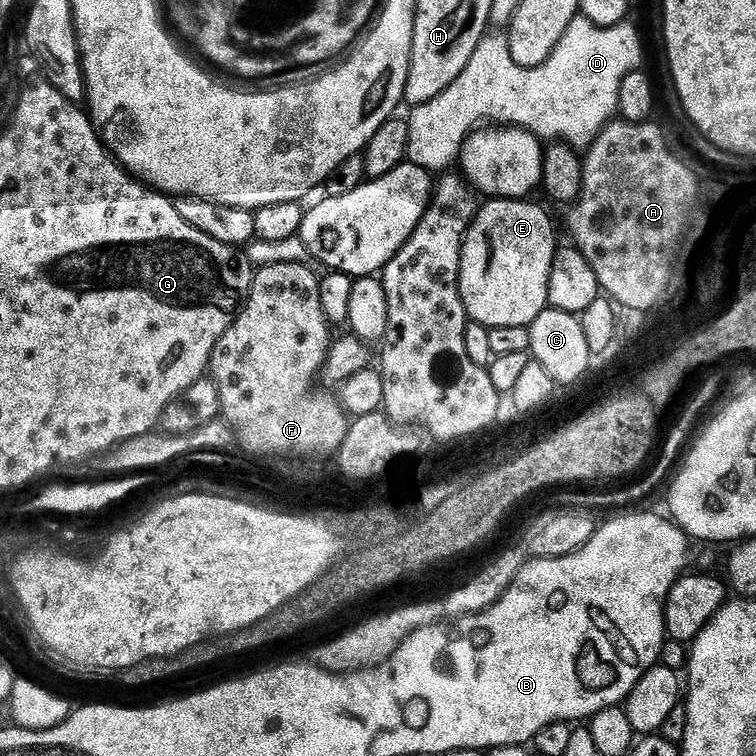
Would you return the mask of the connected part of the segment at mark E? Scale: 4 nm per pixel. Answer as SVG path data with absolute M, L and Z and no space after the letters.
M492 198L488 205L477 211L472 225L464 235L464 245L460 255L460 297L469 321L476 321L485 328L498 326L529 327L536 321L538 314L549 307L548 283L550 270L558 251L556 232L552 220L536 204L528 204L527 199L506 200Z

